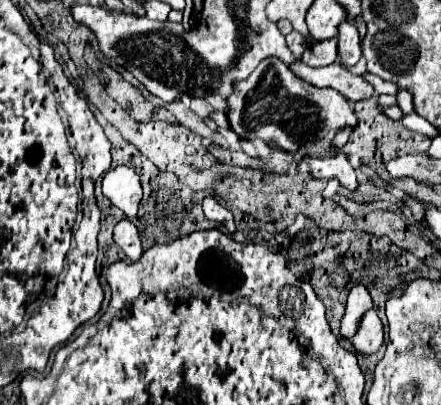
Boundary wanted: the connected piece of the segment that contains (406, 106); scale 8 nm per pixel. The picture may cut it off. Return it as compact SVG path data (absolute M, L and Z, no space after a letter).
M401 89L399 93L397 93L397 105L401 107L401 111L407 115L407 113L415 113L415 105L413 105L413 97L405 91L405 89Z

